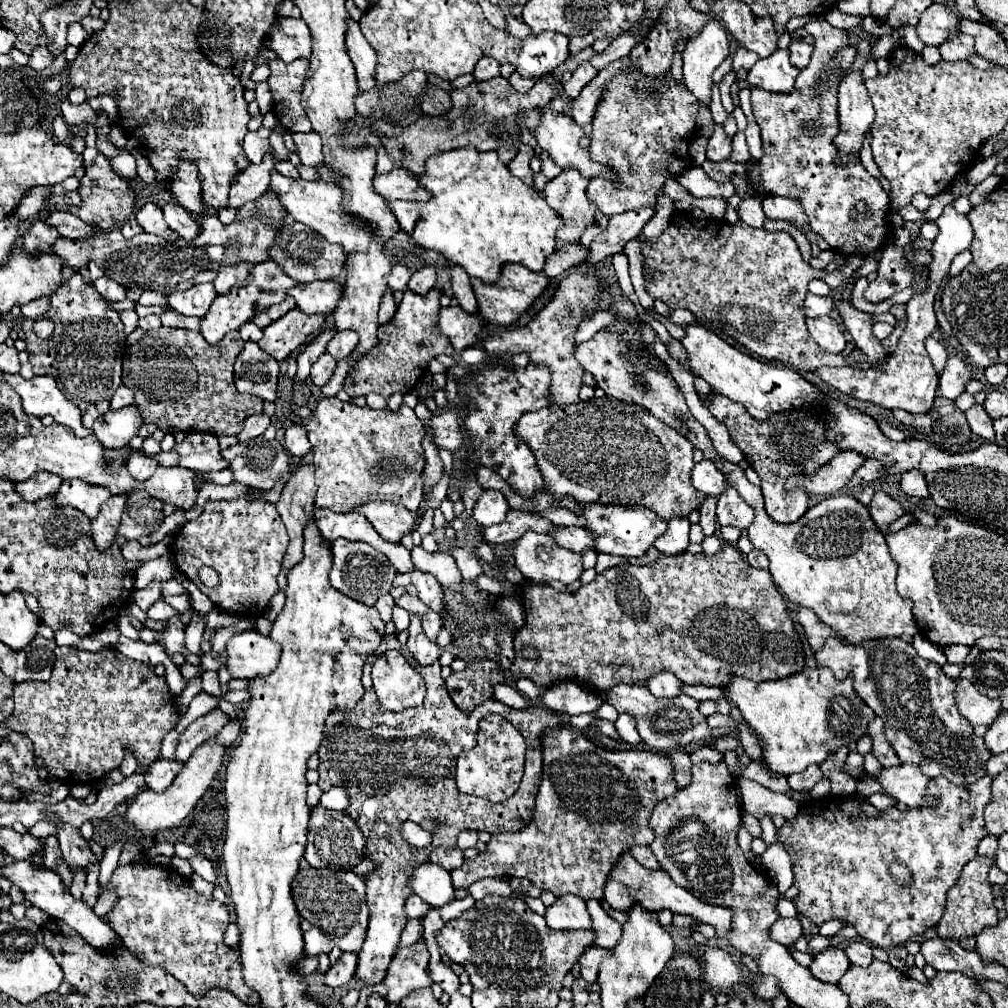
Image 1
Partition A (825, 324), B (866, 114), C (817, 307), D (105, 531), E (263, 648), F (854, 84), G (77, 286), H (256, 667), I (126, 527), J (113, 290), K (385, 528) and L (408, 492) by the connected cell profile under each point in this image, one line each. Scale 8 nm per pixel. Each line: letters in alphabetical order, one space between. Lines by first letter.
A
B F
C
D
E H
G
I
J
K
L

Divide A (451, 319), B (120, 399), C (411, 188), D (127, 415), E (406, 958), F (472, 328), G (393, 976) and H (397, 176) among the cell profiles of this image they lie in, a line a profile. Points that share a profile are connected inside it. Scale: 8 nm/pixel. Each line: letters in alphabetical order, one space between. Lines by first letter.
A F
B
C H
D
E G

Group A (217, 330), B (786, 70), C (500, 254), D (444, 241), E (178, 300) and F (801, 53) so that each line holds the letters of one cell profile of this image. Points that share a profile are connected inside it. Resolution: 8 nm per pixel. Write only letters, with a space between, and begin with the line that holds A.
A
B
C D
E
F

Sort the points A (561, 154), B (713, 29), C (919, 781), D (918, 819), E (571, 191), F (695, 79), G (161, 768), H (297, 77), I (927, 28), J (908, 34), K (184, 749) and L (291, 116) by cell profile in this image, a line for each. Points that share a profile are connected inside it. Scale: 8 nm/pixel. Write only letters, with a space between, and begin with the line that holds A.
A
B F
C
D
E
G
H L
I
J
K

